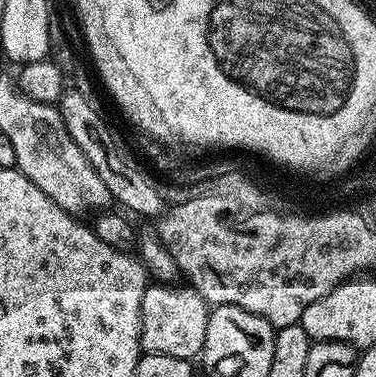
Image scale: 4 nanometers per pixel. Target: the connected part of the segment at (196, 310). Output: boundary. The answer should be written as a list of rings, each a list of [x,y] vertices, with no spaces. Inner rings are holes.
[[[153,285],[146,290],[141,306],[141,346],[146,352],[196,360],[205,347],[210,304],[191,285]]]

